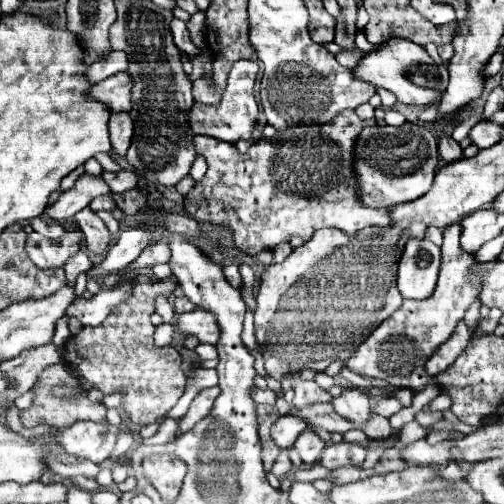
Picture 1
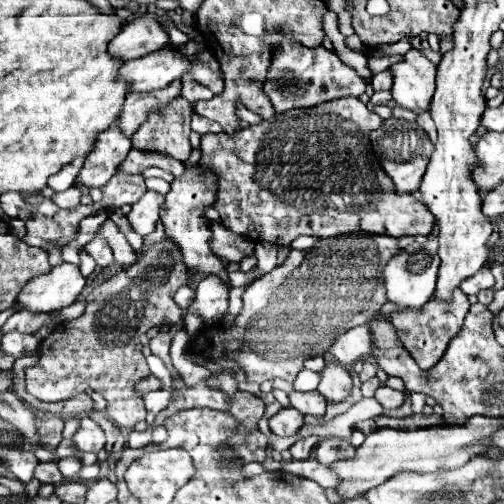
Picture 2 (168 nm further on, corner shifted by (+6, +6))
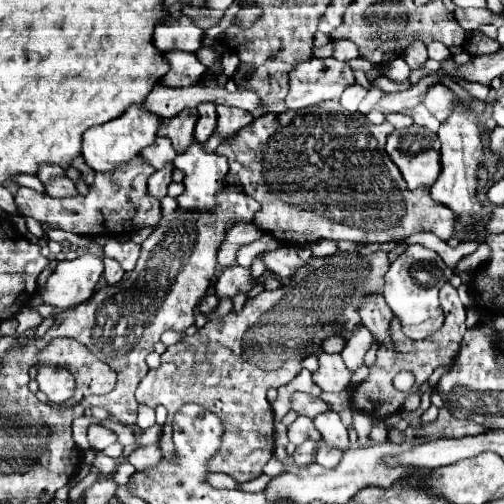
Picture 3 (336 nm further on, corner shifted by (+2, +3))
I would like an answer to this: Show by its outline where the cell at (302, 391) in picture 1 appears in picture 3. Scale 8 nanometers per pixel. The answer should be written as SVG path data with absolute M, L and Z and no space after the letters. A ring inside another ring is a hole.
M325 411L313 419L315 427L323 435L323 441L331 447L337 449L349 449L349 437L347 437L347 427L343 425L339 413L335 411Z

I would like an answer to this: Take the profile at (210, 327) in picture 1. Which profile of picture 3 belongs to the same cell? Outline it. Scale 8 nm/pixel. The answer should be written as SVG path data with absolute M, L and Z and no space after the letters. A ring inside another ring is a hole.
M235 265L235 267L225 269L213 287L219 299L225 299L225 297L233 299L237 293L247 293L253 287L253 279L249 275L249 269Z

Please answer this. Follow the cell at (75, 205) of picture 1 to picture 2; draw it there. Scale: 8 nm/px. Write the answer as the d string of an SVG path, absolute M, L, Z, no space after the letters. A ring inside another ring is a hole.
M117 124L109 126L101 134L97 134L93 150L85 156L85 164L77 180L87 188L101 188L119 168L121 160L131 150L131 138L117 128Z

